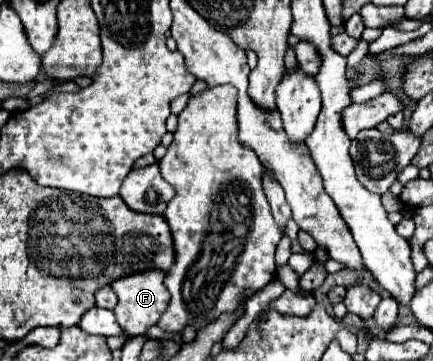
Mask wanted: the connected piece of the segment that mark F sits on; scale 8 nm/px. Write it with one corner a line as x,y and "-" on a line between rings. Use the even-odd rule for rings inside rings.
139,271
135,275
127,275
123,279
115,279
111,283
113,291
119,297
119,303
115,307
115,315
117,315
117,323
121,325
123,331
127,331
129,335
143,335
149,327
157,325
159,317
163,315
163,311
167,309
169,303
169,291
163,283
165,273
163,271

